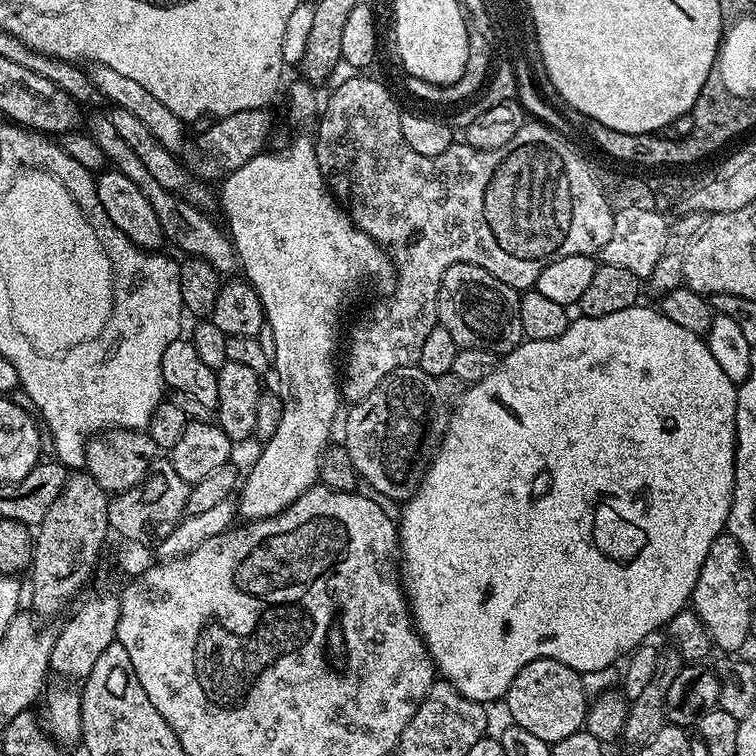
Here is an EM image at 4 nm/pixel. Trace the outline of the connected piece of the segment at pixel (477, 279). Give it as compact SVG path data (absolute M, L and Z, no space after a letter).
M455 264L442 274L440 291L436 294L439 327L450 333L457 349L473 348L497 354L513 352L524 340L520 298L517 289L498 282L494 274L473 264Z

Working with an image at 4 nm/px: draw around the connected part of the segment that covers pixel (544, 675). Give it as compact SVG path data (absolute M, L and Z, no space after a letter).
M535 660L518 670L508 687L506 703L511 723L552 745L558 738L567 738L585 727L590 697L583 689L581 673L557 660Z

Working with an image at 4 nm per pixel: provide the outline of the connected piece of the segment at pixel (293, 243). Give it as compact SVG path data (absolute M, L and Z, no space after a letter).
M311 135L300 136L297 140L292 140L285 146L281 152L271 152L265 150L251 156L246 163L238 166L229 176L223 177L222 183L218 188L218 208L224 211L223 223L226 225L226 231L231 239L232 244L236 247L236 258L239 267L242 269L243 279L252 285L252 289L258 294L258 298L264 307L264 319L274 330L274 356L270 359L271 367L276 368L276 385L275 391L280 397L282 406L282 422L278 422L278 430L274 430L274 438L263 441L260 457L252 464L252 469L248 472L248 477L243 477L242 483L238 488L238 512L245 517L245 521L265 520L271 516L277 516L282 510L286 510L293 504L298 497L306 494L306 490L317 483L320 474L320 459L324 449L330 443L328 435L332 432L332 423L336 420L336 411L342 405L342 397L338 387L338 364L336 368L336 327L340 324L340 303L344 300L348 288L355 286L359 280L384 280L393 275L394 269L392 261L389 260L387 253L379 244L375 244L361 228L357 228L352 222L352 217L344 211L338 203L335 196L328 191L328 184L324 180L322 170L318 166L314 140Z

